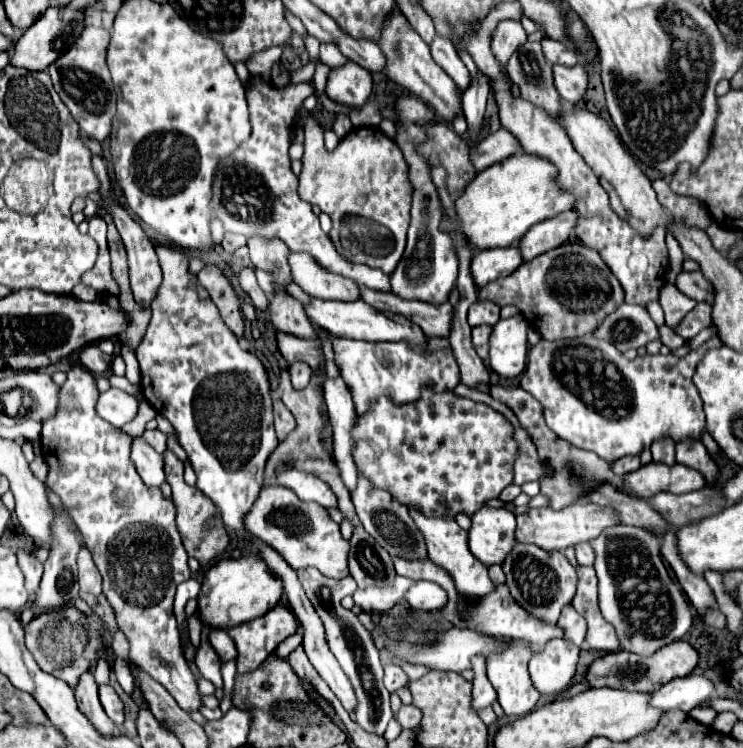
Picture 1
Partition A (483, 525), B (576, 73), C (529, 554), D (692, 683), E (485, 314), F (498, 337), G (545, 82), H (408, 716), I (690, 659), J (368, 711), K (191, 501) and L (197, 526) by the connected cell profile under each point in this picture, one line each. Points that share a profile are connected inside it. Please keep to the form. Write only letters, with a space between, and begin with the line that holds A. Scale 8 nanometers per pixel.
A
B
C
D
E
F
G
H
I
J
K L

